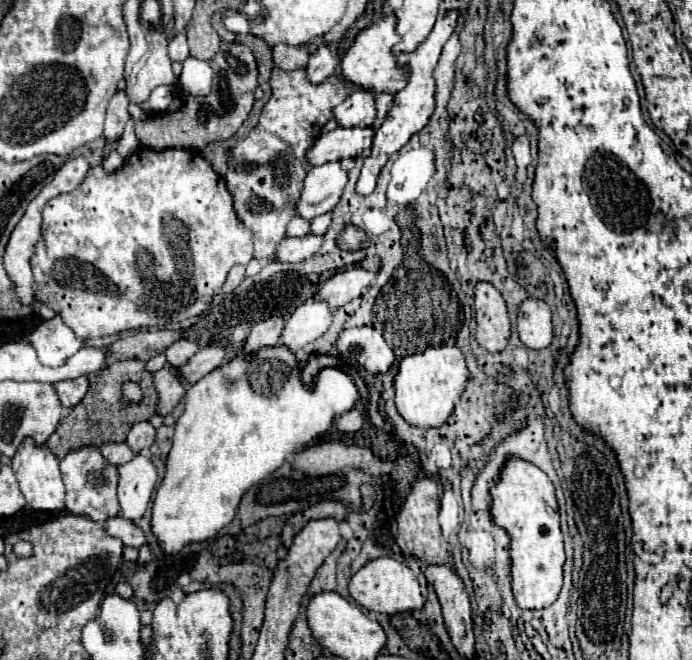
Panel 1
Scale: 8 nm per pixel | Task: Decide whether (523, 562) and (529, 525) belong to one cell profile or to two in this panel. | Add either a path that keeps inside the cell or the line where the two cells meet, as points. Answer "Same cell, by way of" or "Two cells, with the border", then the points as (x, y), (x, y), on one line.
Same cell, by way of (525, 544)

